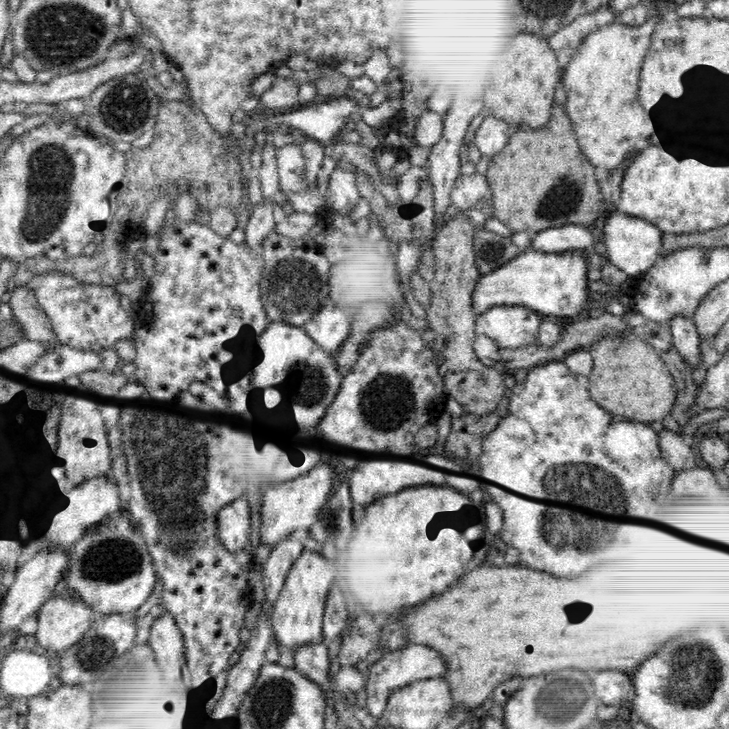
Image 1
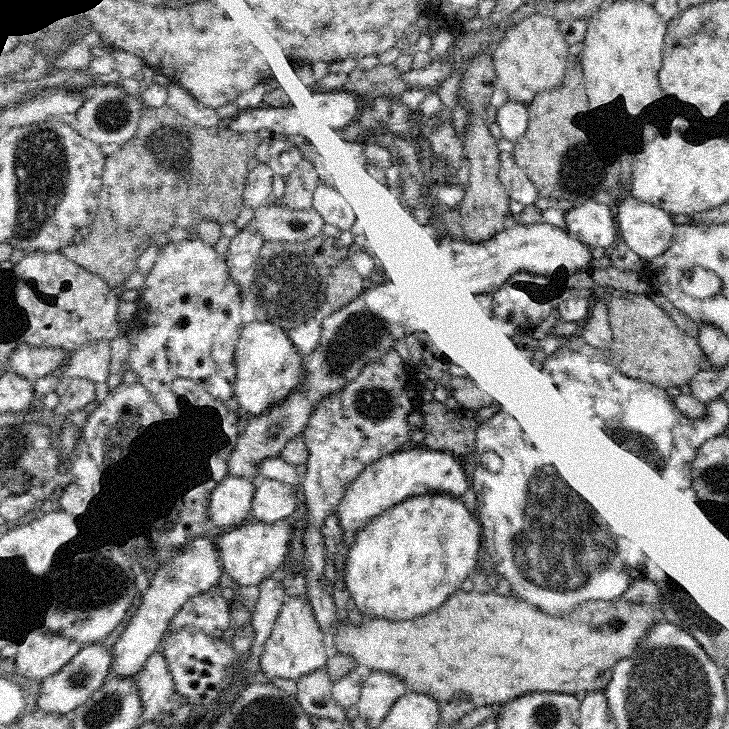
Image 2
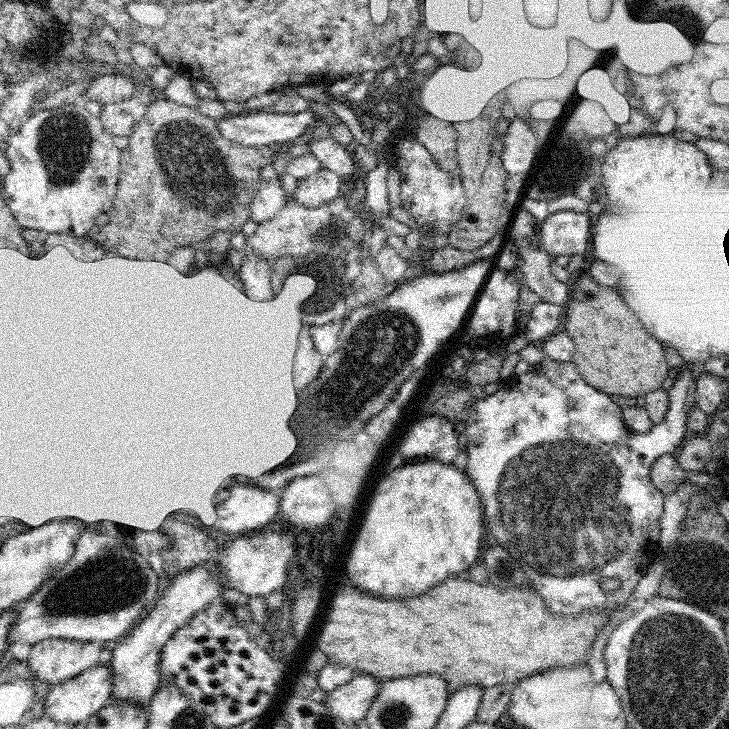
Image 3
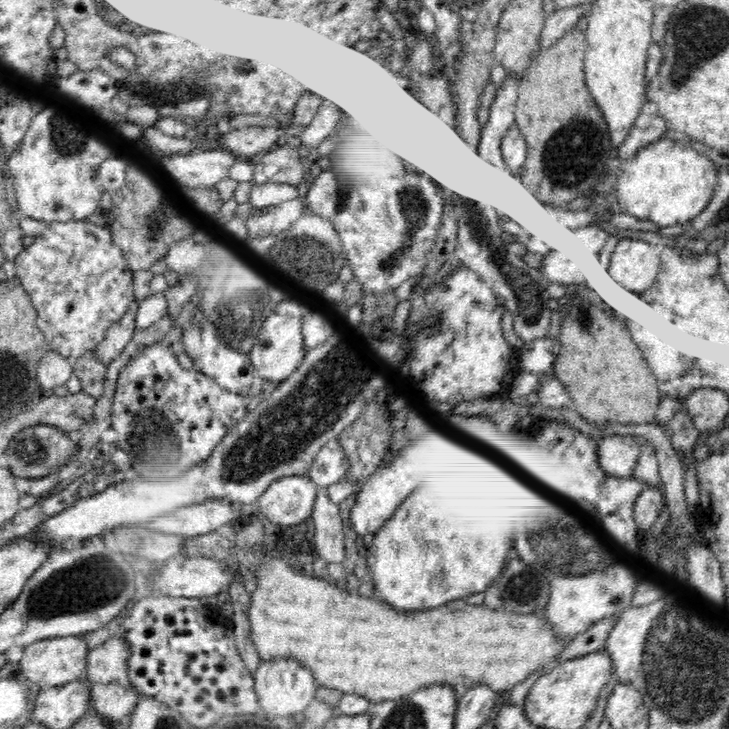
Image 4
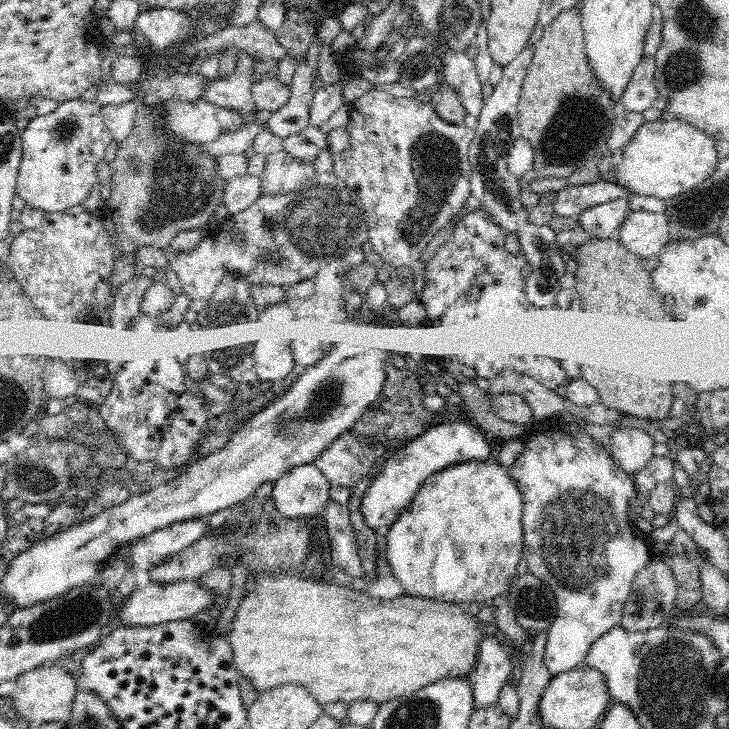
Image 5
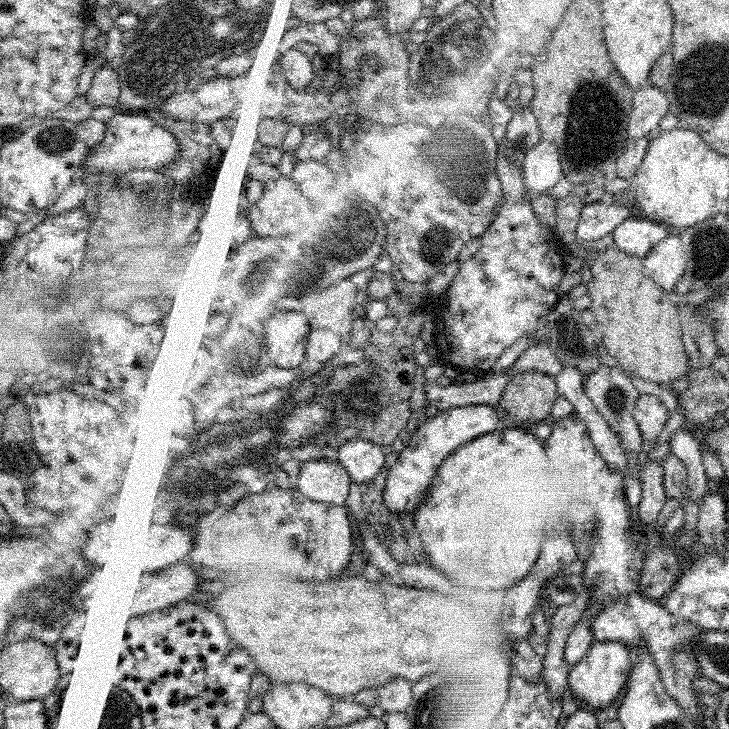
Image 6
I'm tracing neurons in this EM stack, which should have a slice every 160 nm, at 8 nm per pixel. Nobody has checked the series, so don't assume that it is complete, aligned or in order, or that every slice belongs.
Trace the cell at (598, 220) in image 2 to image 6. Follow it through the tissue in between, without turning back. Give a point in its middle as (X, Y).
(637, 237)

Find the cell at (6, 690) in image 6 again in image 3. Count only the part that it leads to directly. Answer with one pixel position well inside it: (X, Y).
(51, 661)

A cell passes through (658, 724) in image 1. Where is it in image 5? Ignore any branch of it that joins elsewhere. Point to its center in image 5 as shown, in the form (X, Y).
(666, 676)

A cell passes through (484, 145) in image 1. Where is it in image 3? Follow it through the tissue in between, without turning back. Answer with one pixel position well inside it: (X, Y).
(519, 147)

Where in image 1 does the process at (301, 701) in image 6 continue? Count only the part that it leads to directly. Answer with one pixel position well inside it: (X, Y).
(297, 617)

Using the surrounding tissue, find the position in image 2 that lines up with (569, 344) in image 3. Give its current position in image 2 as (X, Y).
(603, 335)

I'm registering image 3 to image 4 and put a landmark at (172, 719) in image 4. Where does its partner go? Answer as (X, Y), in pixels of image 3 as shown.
(189, 726)

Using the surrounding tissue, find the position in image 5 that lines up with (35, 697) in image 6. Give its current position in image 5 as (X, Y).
(47, 728)

